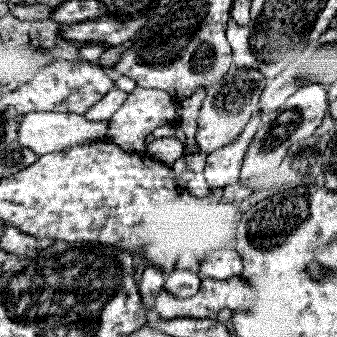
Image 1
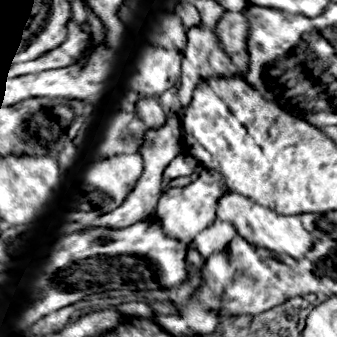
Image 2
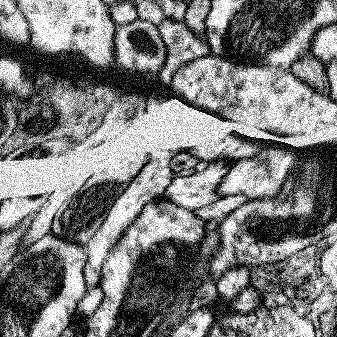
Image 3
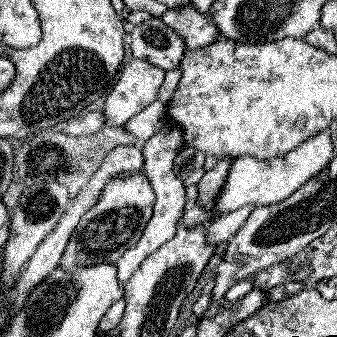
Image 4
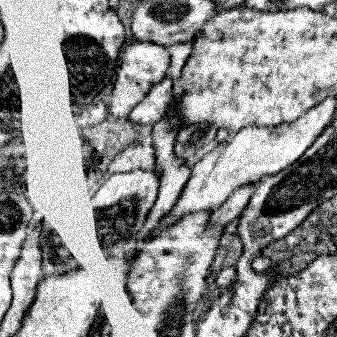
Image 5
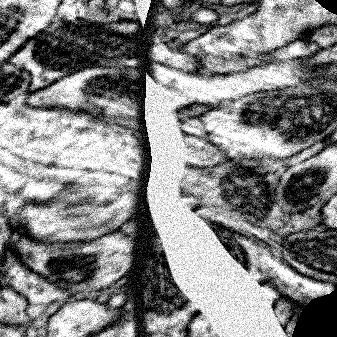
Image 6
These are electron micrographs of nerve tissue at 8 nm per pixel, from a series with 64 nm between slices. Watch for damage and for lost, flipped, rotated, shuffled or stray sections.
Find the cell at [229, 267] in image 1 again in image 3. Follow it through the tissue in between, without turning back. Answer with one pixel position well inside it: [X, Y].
[143, 45]

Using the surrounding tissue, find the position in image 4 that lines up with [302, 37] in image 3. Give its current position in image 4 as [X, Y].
[315, 11]

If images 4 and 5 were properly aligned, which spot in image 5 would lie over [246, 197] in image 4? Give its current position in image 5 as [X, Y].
[257, 162]

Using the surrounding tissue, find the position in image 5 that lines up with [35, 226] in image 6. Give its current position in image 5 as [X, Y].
[238, 25]

